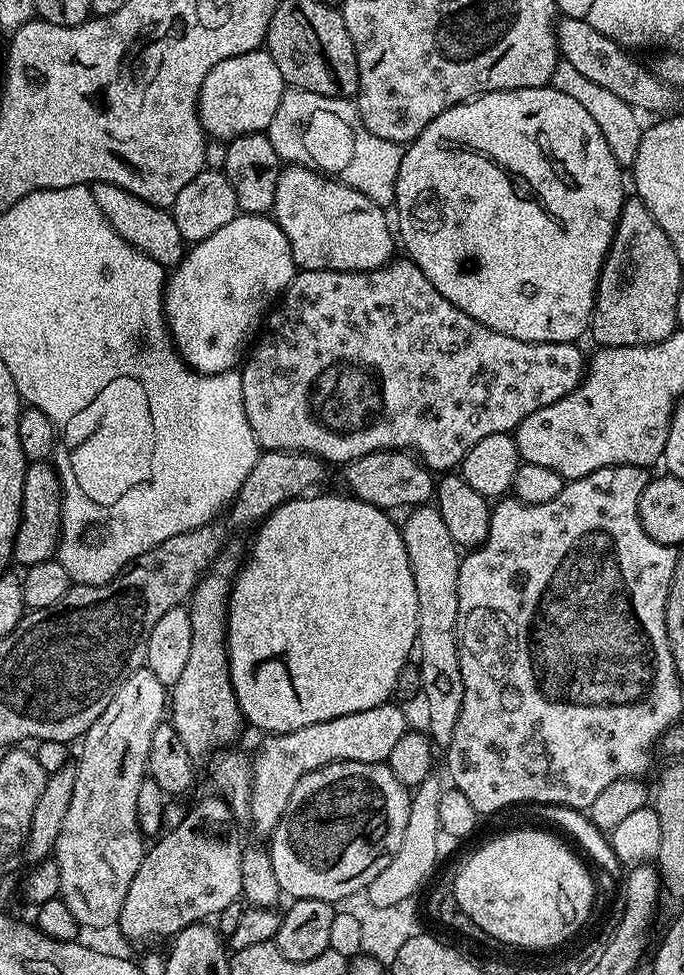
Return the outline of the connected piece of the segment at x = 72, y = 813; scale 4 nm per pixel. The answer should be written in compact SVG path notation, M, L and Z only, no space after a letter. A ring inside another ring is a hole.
M147 666L133 670L126 678L126 682L122 682L122 686L114 694L114 698L110 698L110 706L106 706L106 710L102 710L102 714L94 722L94 726L90 726L90 730L84 733L80 748L80 760L75 761L76 765L76 781L74 782L74 794L70 797L70 810L66 810L66 818L62 821L62 830L58 830L58 840L56 842L56 851L54 859L58 862L58 874L60 875L60 894L59 899L66 902L66 906L70 906L70 914L74 914L74 918L80 923L81 929L88 928L108 928L117 923L120 918L120 911L124 908L126 902L126 890L130 890L130 882L134 882L134 874L138 874L138 866L142 866L142 858L146 851L146 838L140 832L138 826L138 786L146 779L148 772L148 755L150 754L150 734L154 734L154 730L158 730L160 724L165 723L166 709L170 704L169 689L162 682L158 682L157 675L153 674Z

